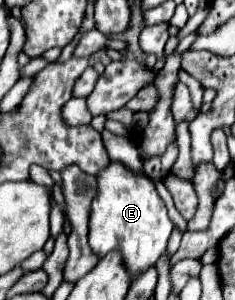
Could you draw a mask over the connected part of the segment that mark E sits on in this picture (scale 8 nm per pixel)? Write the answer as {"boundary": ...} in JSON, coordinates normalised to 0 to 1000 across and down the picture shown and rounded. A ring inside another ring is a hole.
{"boundary":[[[472,533],[413,573],[404,593],[413,653],[396,660],[379,707],[379,820],[421,860],[506,827],[549,913],[574,927],[634,887],[660,887],[711,827],[711,800],[736,767],[736,740],[711,720],[711,687],[685,667],[660,607],[617,573],[574,573],[515,540]]]}

